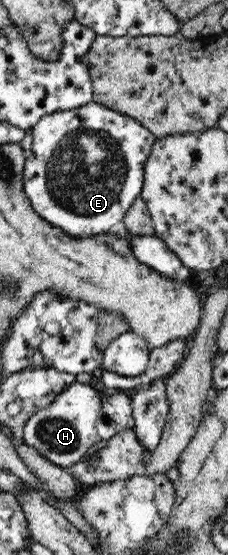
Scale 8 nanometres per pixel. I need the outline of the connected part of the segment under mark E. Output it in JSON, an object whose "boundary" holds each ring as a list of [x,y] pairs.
{"boundary":[[[96,101],[89,102],[74,110],[63,110],[43,116],[34,126],[28,130],[33,136],[33,143],[30,152],[27,154],[24,163],[24,185],[25,195],[29,198],[34,212],[44,221],[60,229],[70,238],[92,238],[93,236],[110,233],[110,228],[118,222],[122,222],[125,212],[129,209],[132,201],[141,196],[141,190],[144,185],[144,167],[146,159],[150,154],[152,145],[157,139],[145,126],[142,126],[134,118],[127,117],[114,110],[98,104]]]}

